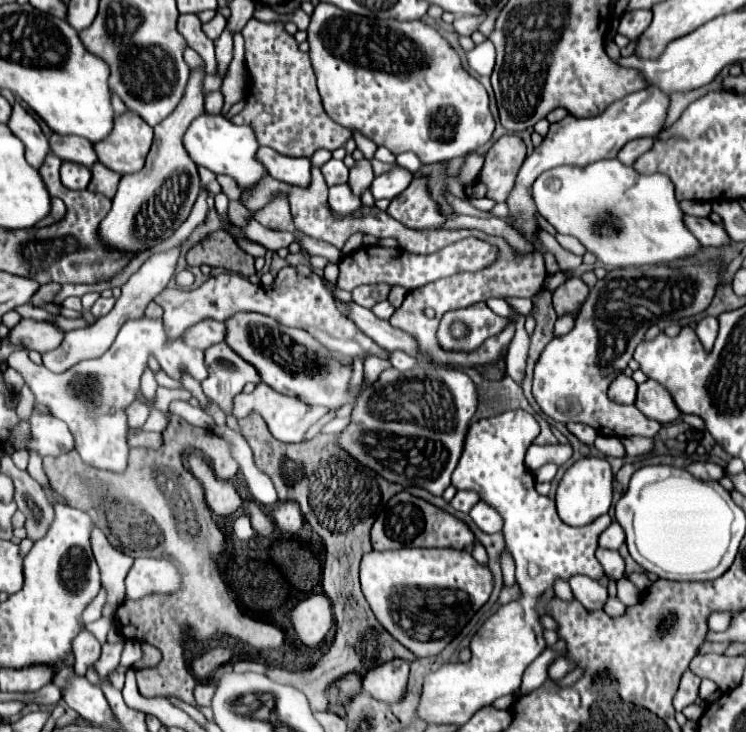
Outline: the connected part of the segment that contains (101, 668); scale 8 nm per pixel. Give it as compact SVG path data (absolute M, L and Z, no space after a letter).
M118 641L118 643L104 643L104 647L102 647L102 657L98 659L98 663L94 663L96 671L98 671L98 673L108 673L108 671L116 669L118 663L120 663L120 653L122 653L122 649L124 649L124 643L122 643L122 641Z

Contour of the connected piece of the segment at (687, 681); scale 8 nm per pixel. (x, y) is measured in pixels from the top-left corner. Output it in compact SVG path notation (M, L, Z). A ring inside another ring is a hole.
M686 671L682 675L680 689L678 689L678 693L673 698L675 711L682 712L684 707L687 707L690 703L694 703L698 699L698 687L700 687L700 679L694 673Z

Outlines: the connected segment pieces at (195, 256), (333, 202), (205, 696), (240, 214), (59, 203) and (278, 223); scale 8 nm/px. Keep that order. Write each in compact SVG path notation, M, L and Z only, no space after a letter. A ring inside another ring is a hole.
M214 231L204 241L196 243L186 253L186 261L190 267L206 263L210 267L222 267L234 273L242 273L244 277L256 273L254 257L244 253L226 231Z
M348 183L330 187L330 199L328 199L328 203L340 215L350 215L352 211L360 209L360 205L362 205L360 199L354 197L354 193L350 193L350 185Z
M198 683L194 690L196 702L202 706L209 707L215 690L215 685L210 686L204 683Z
M230 201L230 207L228 207L228 213L230 213L230 221L236 225L236 227L242 227L246 223L246 219L252 217L252 211L248 211L242 203L238 201Z
M51 198L50 215L46 215L46 217L38 223L38 227L46 227L46 225L52 225L52 223L60 221L60 219L64 217L65 213L66 206L64 205L64 202L59 198Z
M274 197L274 201L270 201L268 205L264 205L262 209L258 209L258 217L254 217L258 223L262 223L268 229L276 229L276 231L295 231L292 217L290 217L290 209L288 209L288 201L284 197Z

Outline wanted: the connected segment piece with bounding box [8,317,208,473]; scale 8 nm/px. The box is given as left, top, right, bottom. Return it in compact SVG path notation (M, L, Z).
M148 317L126 321L116 341L102 357L92 361L80 361L78 365L74 365L64 373L56 375L46 367L32 363L26 349L16 349L8 357L8 365L24 377L24 383L34 393L34 399L42 405L48 405L52 409L52 415L56 415L68 425L76 441L74 449L80 453L84 463L120 473L126 469L126 457L130 449L126 443L128 425L124 409L136 399L148 355L154 355L164 371L176 369L174 373L170 373L170 377L174 379L180 379L182 369L188 369L188 373L198 381L204 381L208 377L204 350L192 349L184 345L180 339L166 345L162 321Z

